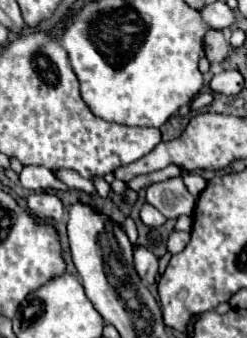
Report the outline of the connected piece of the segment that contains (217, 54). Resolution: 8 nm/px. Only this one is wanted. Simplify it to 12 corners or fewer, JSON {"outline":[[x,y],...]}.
{"outline":[[207,29],[203,49],[211,63],[223,63],[229,43],[217,29]]}

